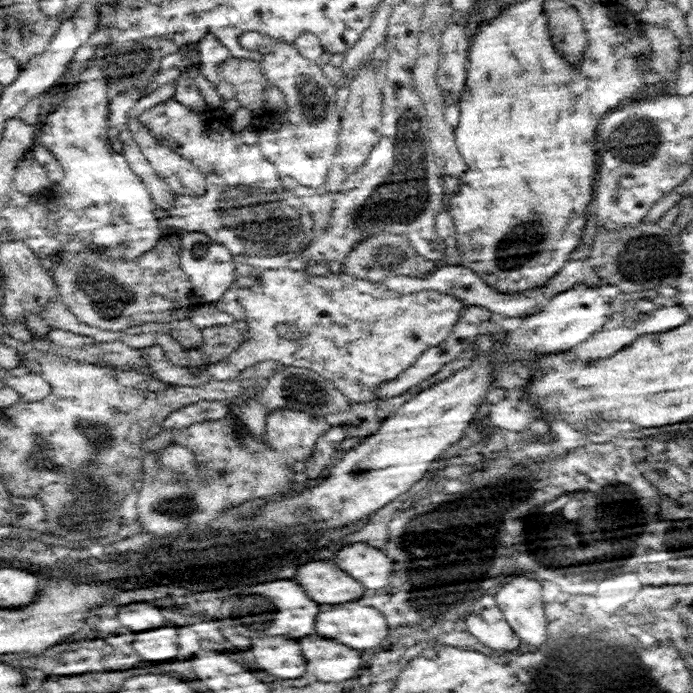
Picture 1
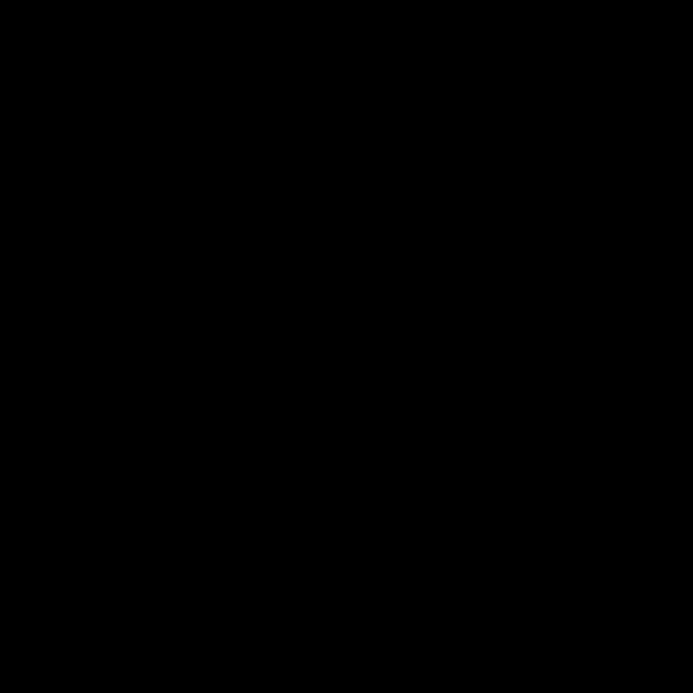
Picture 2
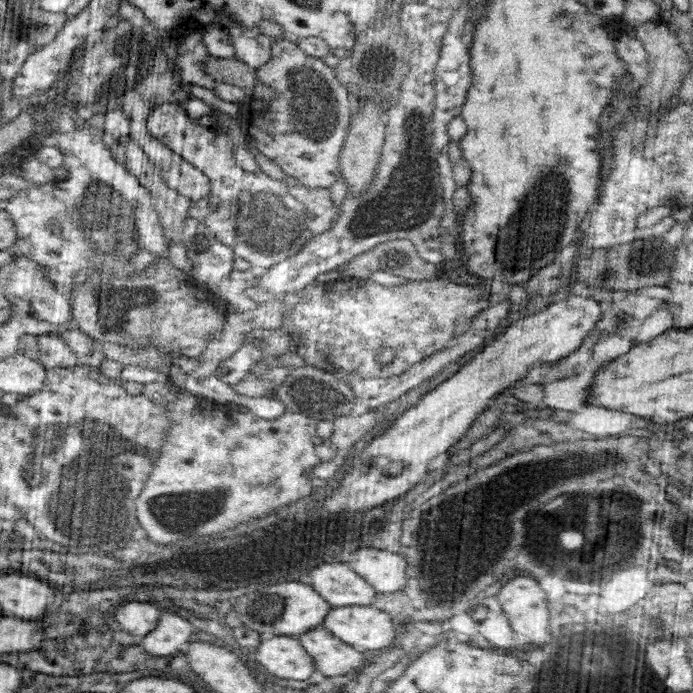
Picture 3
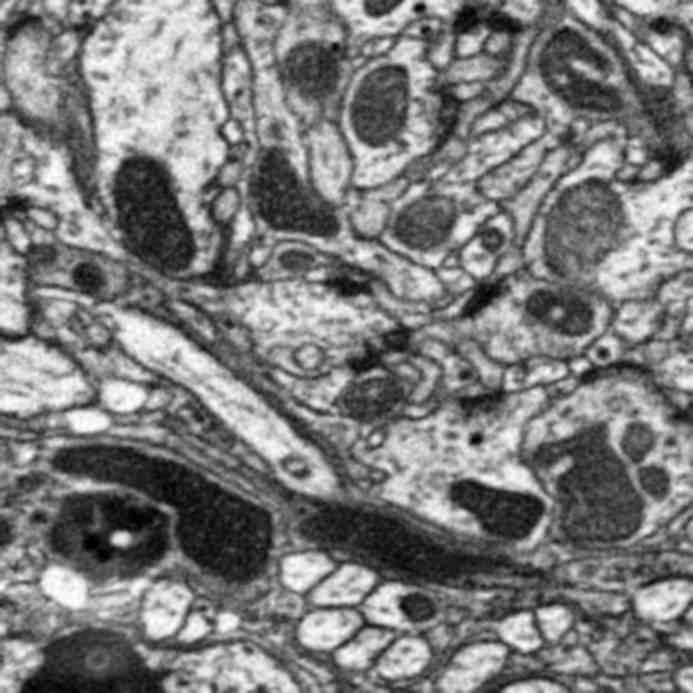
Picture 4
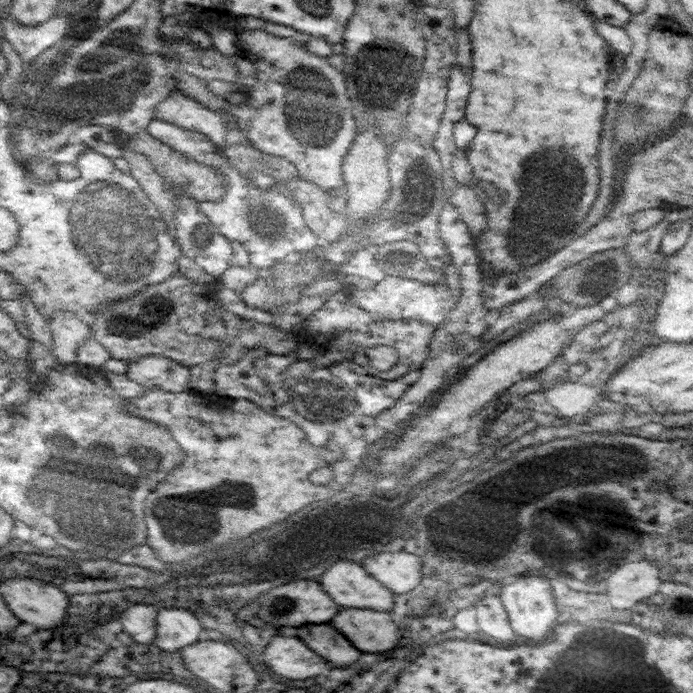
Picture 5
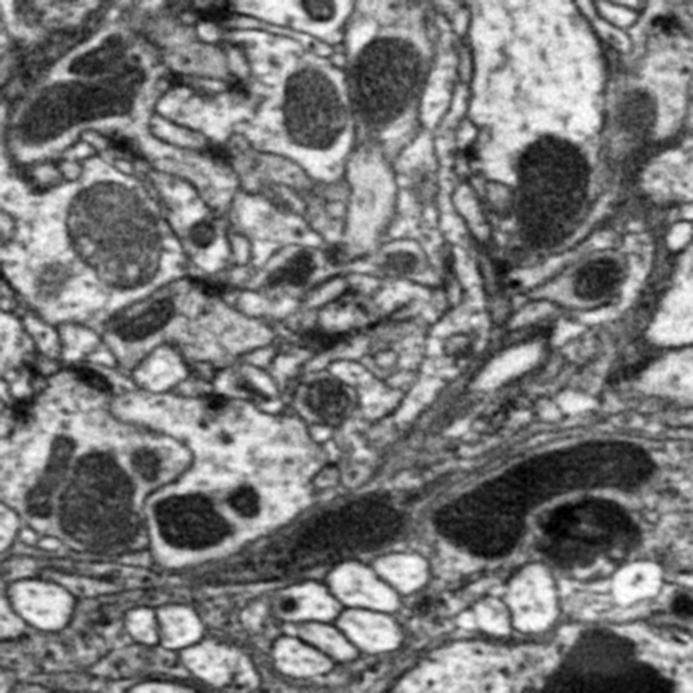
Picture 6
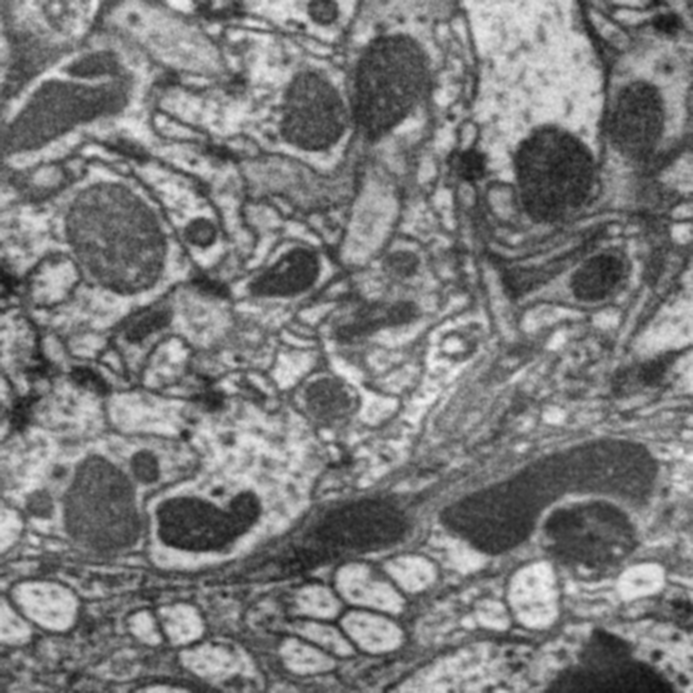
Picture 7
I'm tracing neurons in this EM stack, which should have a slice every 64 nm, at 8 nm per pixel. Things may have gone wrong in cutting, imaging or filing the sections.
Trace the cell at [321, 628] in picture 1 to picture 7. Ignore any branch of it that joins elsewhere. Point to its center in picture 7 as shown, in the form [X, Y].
[376, 634]

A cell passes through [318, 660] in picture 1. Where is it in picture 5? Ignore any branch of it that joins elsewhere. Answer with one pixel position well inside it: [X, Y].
[333, 647]

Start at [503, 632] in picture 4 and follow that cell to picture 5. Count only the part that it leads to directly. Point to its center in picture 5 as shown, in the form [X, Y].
[176, 628]

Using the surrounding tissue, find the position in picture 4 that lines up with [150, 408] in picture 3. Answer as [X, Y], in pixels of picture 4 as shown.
[542, 408]

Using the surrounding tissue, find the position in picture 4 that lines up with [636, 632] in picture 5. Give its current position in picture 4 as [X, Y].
[56, 632]

